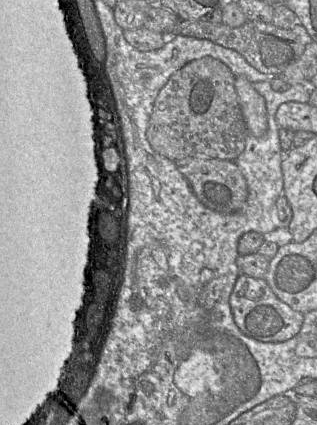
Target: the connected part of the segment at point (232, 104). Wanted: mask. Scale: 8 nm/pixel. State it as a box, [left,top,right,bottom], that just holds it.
[147,56,248,161]

